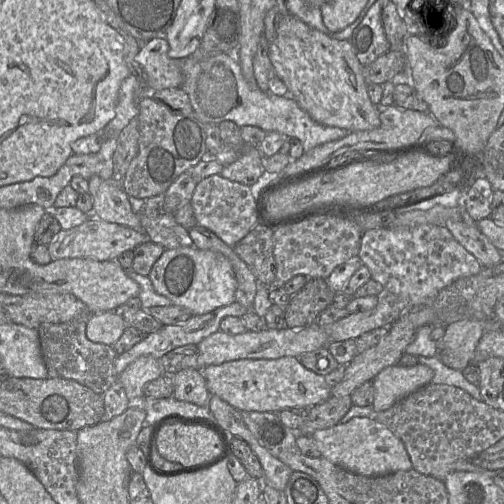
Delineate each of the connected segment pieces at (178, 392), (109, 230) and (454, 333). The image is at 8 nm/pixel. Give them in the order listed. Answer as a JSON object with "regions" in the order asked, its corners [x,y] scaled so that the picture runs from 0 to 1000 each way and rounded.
{"regions":[[[[377,730],[357,734],[343,744],[343,762],[347,792],[413,806],[419,782],[399,736]]],[[[188,429],[137,456],[121,454],[93,486],[103,516],[129,512],[177,512],[210,518],[232,516],[232,510],[252,496],[266,496],[286,480],[298,478],[288,460],[230,442],[210,440]]],[[[919,633],[885,647],[883,665],[867,679],[867,708],[891,730],[917,736],[937,714],[962,661],[960,639]]]]}

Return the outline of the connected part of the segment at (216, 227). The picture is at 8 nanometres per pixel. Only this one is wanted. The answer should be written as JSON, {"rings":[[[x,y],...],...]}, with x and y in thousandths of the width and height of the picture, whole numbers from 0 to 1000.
{"rings":[[[438,345],[405,353],[391,365],[379,397],[393,446],[423,460],[452,488],[464,490],[510,446],[504,383],[502,373],[448,355]]]}

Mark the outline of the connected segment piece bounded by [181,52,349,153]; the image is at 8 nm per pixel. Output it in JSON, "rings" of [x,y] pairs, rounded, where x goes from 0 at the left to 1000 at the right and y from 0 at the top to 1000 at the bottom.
{"rings":[[[431,103],[391,123],[367,147],[359,175],[373,187],[383,220],[401,244],[433,248],[442,240],[462,240],[476,254],[506,250],[526,262],[548,260],[569,272],[593,276],[601,288],[603,304],[641,284],[677,276],[692,264],[681,254],[645,250],[625,242],[577,190],[554,190],[538,183],[524,183],[512,175],[512,169],[498,169],[484,155],[476,125],[464,105]]]}

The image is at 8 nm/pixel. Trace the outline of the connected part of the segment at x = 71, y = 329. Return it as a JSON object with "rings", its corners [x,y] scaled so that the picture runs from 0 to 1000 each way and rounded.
{"rings":[[[145,635],[129,641],[83,643],[73,655],[85,716],[99,750],[149,754],[198,784],[232,754],[226,744],[226,714],[234,704],[222,687],[188,681],[171,669],[167,635]]]}

